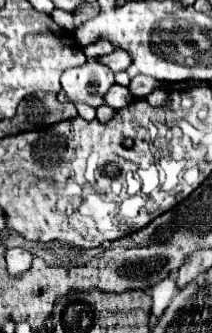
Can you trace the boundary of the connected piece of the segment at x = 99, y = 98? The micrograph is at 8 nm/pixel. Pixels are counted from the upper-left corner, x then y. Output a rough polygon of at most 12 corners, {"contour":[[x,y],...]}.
{"contour":[[95,61],[63,73],[67,99],[99,107],[115,83]]}

